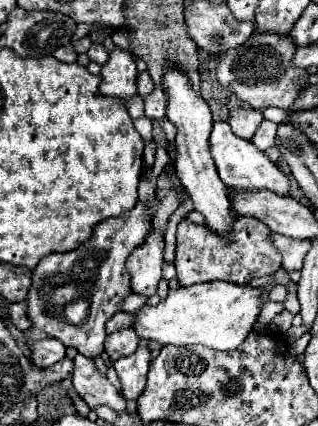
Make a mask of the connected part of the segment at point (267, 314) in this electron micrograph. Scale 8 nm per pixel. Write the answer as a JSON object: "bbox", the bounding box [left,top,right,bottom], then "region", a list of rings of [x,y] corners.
{"bbox":[258,301,284,325],"region":[[[267,301],[262,306],[262,311],[258,317],[258,323],[269,325],[272,319],[284,310],[284,305],[281,302]]]}

